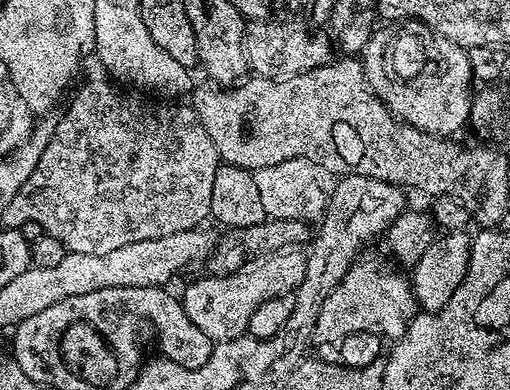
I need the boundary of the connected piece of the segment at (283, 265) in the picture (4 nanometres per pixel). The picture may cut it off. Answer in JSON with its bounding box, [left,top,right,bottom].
[180,246,307,344]

